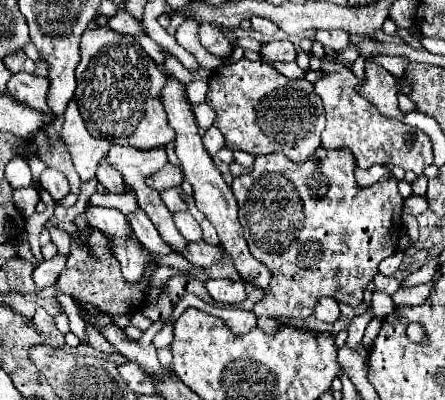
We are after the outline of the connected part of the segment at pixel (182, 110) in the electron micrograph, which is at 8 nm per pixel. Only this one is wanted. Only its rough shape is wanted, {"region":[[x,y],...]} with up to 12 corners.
{"region":[[163,87],[175,151],[197,209],[245,281],[271,273],[251,257],[237,201],[201,143],[185,87]]}

